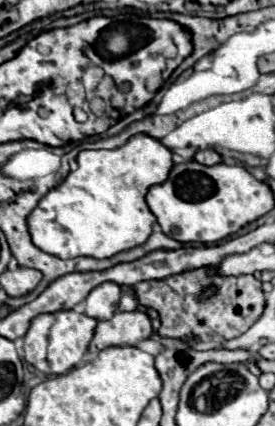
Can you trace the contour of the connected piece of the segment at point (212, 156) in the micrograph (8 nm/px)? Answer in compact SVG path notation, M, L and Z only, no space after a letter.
M213 149L197 151L197 153L193 155L193 159L195 159L197 163L205 163L205 165L215 165L215 163L219 163L219 161L221 161L221 157L219 157Z

